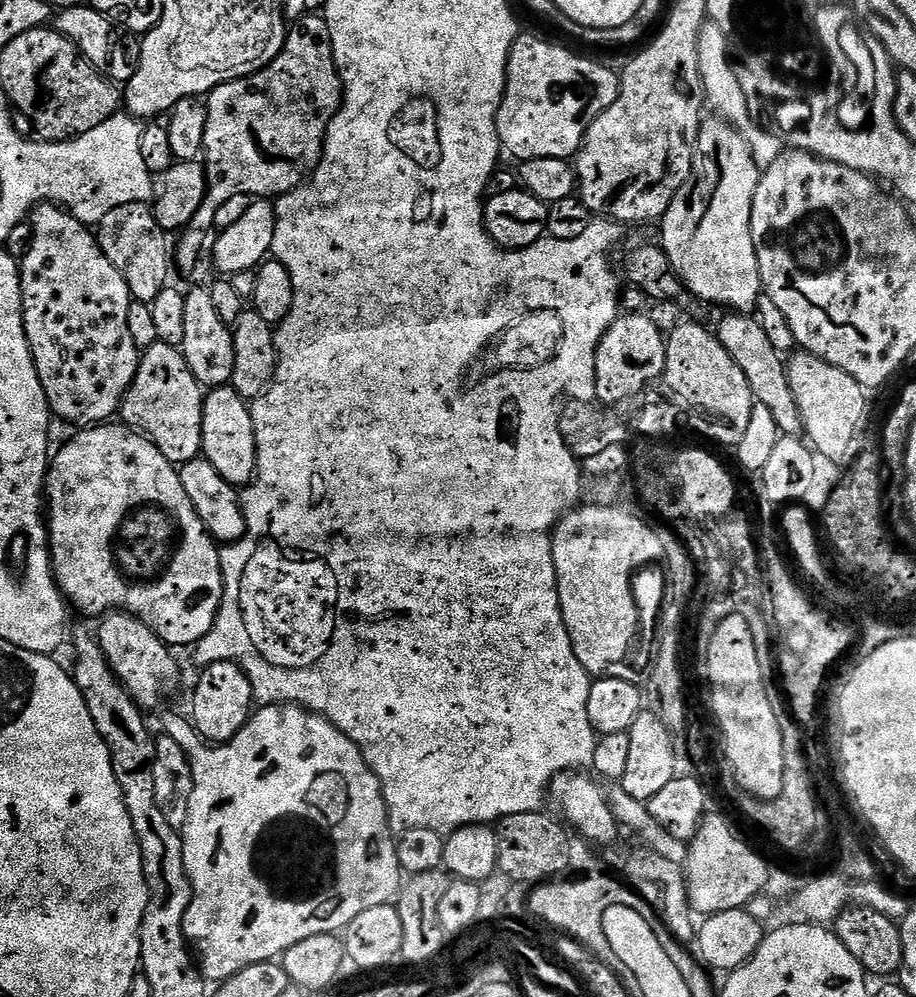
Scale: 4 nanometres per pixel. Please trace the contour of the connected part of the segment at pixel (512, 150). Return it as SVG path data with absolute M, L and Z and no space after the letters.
M517 35L516 43L508 59L508 81L504 87L504 97L496 115L496 129L500 135L503 151L517 156L517 161L534 158L558 158L568 160L579 153L588 127L603 114L618 98L620 76L610 69L587 60L584 56L575 56L556 44L547 44L536 36Z

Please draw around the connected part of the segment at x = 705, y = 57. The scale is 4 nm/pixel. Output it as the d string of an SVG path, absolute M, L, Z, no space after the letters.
M711 22L705 23L700 31L700 41L698 42L698 66L700 67L700 82L702 85L702 96L713 108L715 115L719 119L728 121L735 126L738 134L746 138L750 146L750 154L754 154L754 162L761 170L774 166L774 162L786 150L786 144L783 144L772 132L767 132L763 128L761 121L753 116L746 94L742 94L740 77L737 69L732 69L732 64L728 61L728 46L730 40L724 36L720 27Z

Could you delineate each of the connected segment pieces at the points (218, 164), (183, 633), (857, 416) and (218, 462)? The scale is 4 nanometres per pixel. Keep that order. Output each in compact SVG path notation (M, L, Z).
M320 14L304 16L293 23L287 29L284 49L281 50L279 58L267 64L261 72L251 72L241 80L231 80L208 93L208 118L202 163L211 183L198 214L188 223L188 227L179 233L180 241L177 244L175 241L174 264L177 269L180 267L184 272L192 272L199 266L200 255L203 252L205 255L210 244L208 231L216 228L214 214L218 214L218 206L222 206L222 202L238 194L253 198L279 198L299 188L305 179L312 175L320 165L328 127L338 114L343 99L344 84L334 62L330 30Z
M88 426L73 438L69 444L60 448L60 453L53 455L48 469L46 481L46 520L47 530L51 537L52 571L56 574L56 582L64 593L67 603L76 608L84 616L103 617L115 611L127 612L138 617L143 624L156 631L156 637L173 649L179 650L187 646L195 646L198 641L211 630L224 597L224 575L220 565L220 548L211 534L202 526L202 518L194 510L194 506L182 490L180 473L177 465L172 464L156 449L156 445L147 436L127 427L108 428L112 426Z
M803 350L797 351L787 361L787 366L790 388L798 398L804 432L811 447L832 464L852 464L866 447L864 435L868 432L869 393L858 382L854 382L850 374L838 370L838 366L830 366L830 362Z
M225 386L223 388L211 389L205 395L204 398L204 409L202 410L202 446L204 451L202 453L203 459L210 462L210 466L214 466L214 470L218 470L218 474L222 474L222 478L226 478L226 482L235 484L237 486L247 486L256 478L256 439L254 438L254 422L252 421L252 409L250 407L249 401L244 400L231 386Z

